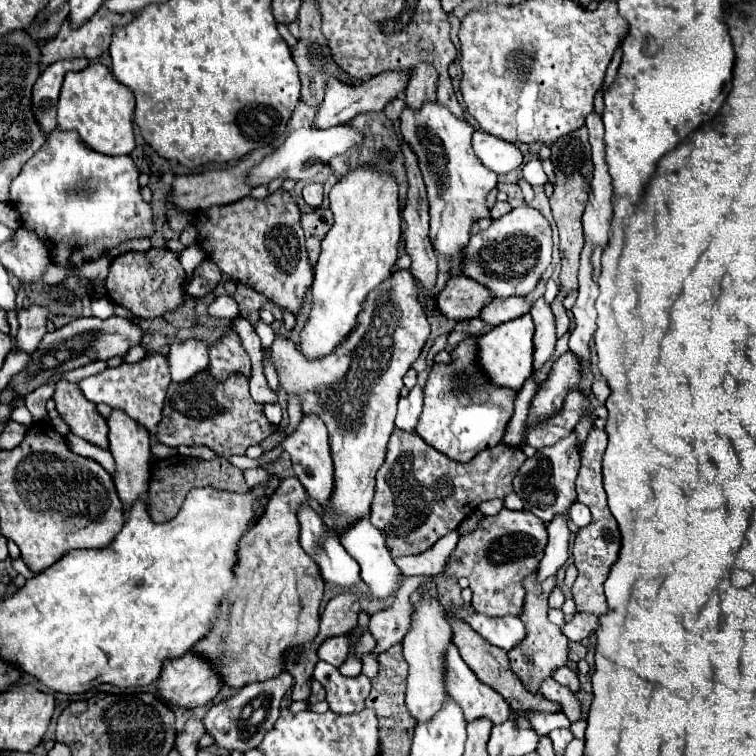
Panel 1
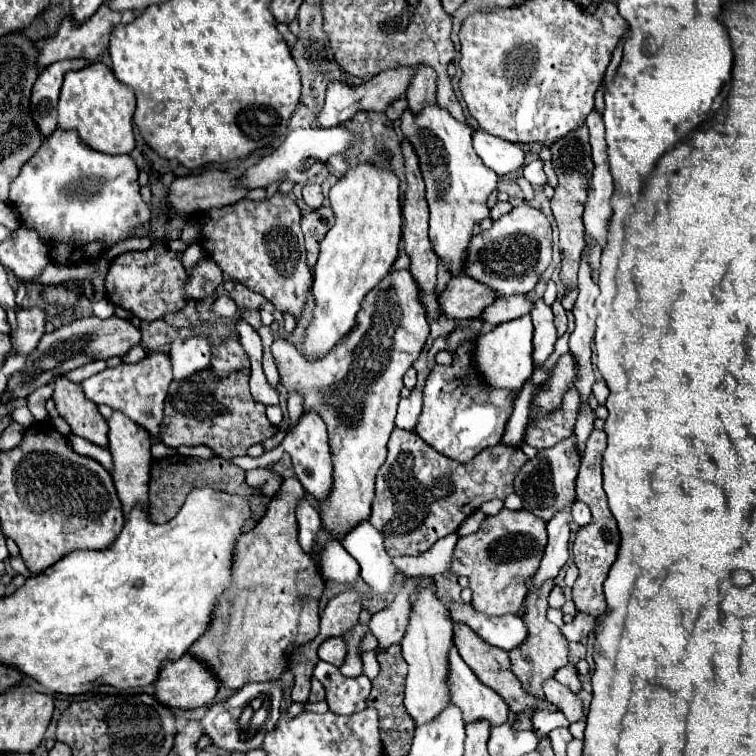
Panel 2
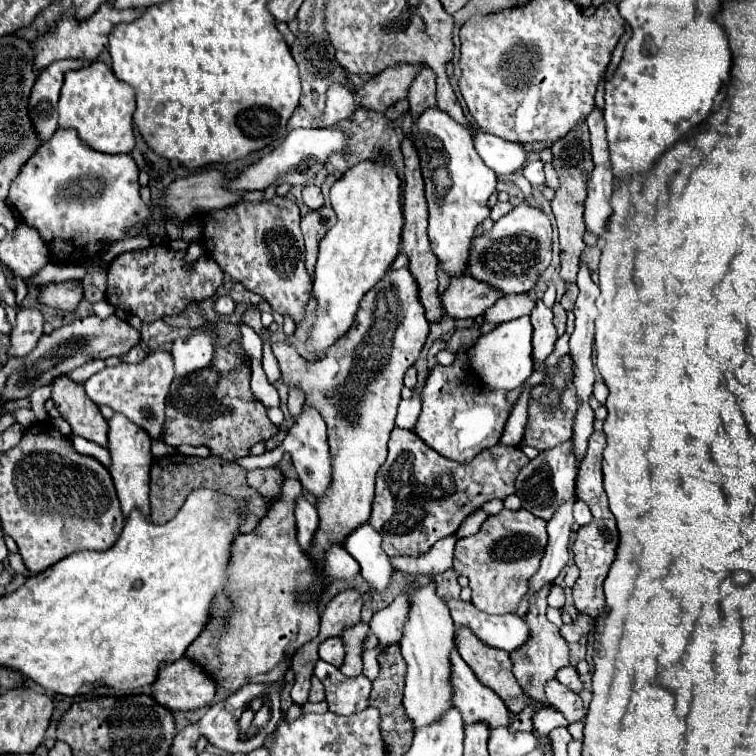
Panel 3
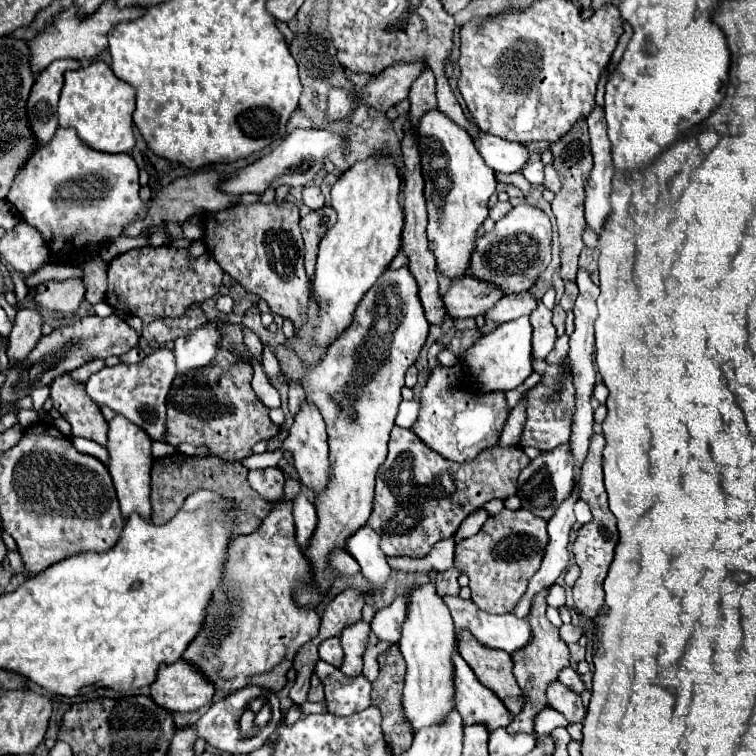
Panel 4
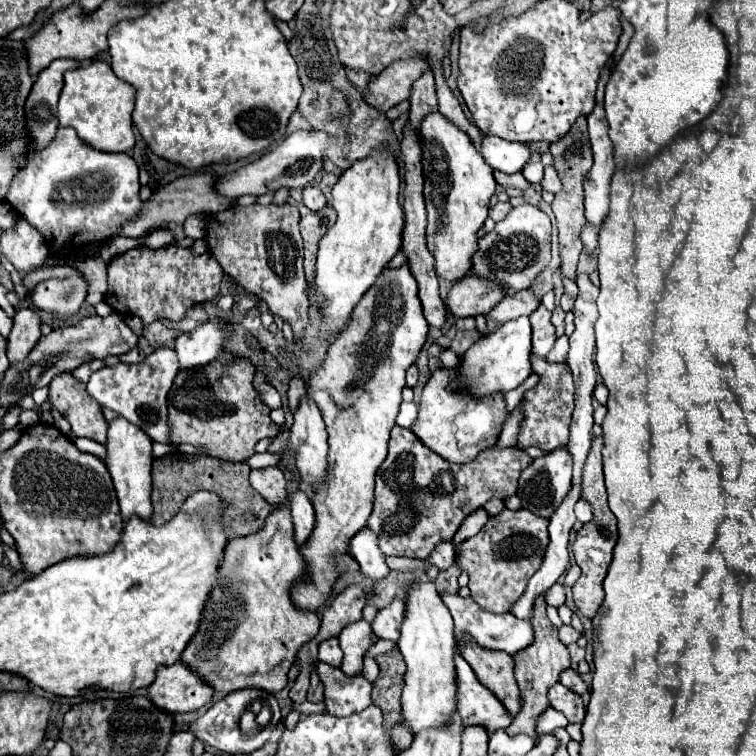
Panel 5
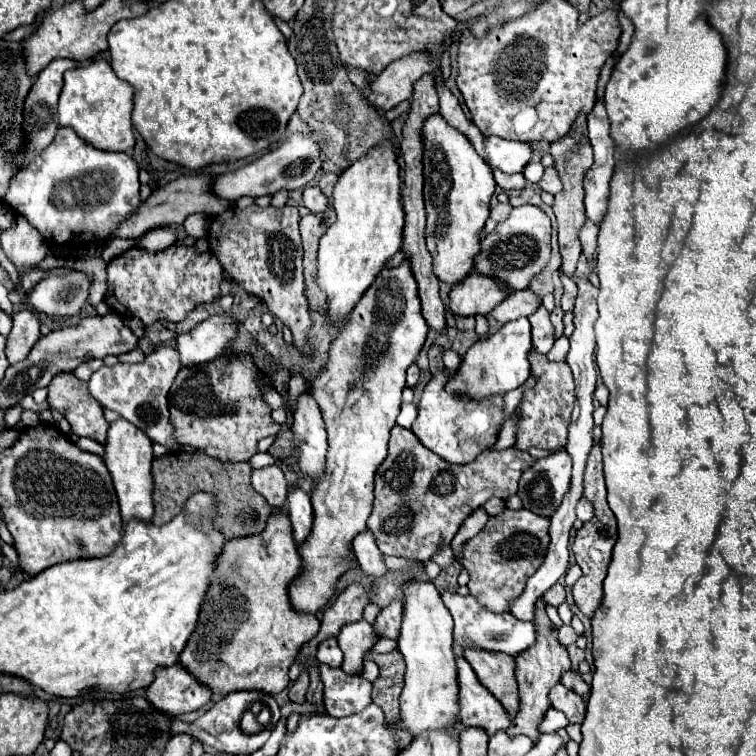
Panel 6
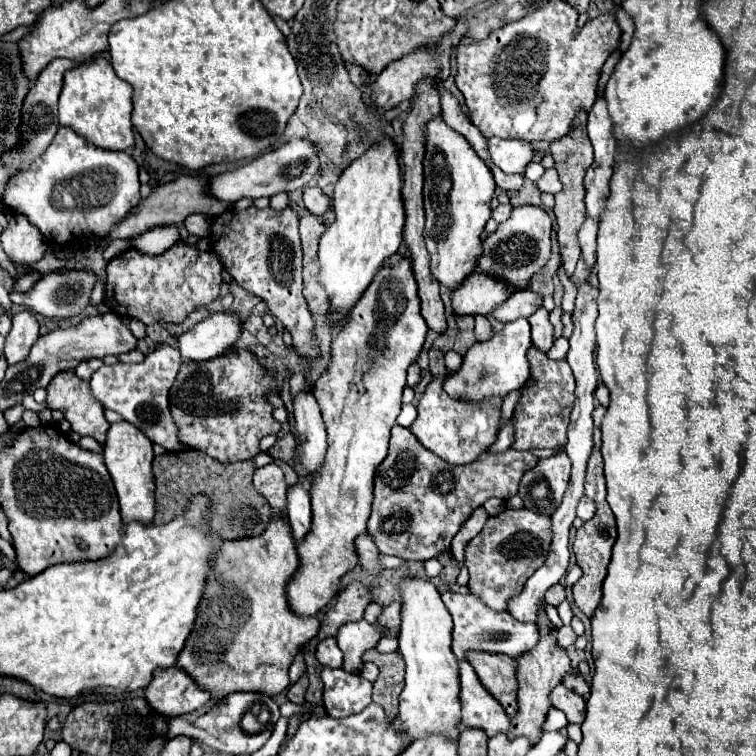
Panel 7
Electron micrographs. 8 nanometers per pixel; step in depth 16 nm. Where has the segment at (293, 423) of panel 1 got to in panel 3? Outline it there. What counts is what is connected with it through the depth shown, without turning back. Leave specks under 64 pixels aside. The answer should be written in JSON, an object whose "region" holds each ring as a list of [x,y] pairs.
{"region":[[[292,388],[288,393],[288,410],[291,414],[293,422],[302,411],[304,403],[304,393],[300,393],[300,389]]]}

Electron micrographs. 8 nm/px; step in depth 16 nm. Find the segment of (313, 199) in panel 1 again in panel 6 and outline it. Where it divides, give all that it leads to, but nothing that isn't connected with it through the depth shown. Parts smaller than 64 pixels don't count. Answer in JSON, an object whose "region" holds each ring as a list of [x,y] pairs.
{"region":[[[306,186],[304,188],[304,206],[310,212],[322,212],[322,210],[326,210],[328,200],[318,186]]]}

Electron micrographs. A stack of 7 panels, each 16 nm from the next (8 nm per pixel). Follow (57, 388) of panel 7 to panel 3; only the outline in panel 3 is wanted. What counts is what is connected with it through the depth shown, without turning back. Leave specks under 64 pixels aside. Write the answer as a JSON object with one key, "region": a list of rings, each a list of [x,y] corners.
{"region":[[[58,376],[54,380],[52,400],[60,416],[72,426],[74,436],[82,436],[104,448],[108,446],[108,422],[100,414],[98,406],[84,396],[84,388],[80,388],[80,384],[66,376]]]}

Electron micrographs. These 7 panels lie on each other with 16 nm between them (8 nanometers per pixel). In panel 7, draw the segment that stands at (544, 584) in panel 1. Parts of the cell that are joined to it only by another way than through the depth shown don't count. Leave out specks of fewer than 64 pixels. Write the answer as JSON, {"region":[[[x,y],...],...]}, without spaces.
{"region":[[[544,604],[540,606],[536,626],[538,626],[538,634],[540,634],[538,644],[532,650],[528,650],[528,652],[524,652],[522,656],[516,658],[516,662],[518,662],[516,678],[518,678],[518,684],[520,684],[520,690],[518,690],[518,714],[512,718],[510,730],[508,730],[508,738],[512,738],[512,736],[528,736],[532,740],[532,744],[536,744],[536,740],[540,740],[540,736],[542,736],[540,724],[544,722],[544,716],[552,706],[550,698],[548,698],[550,690],[556,684],[562,682],[562,676],[566,672],[570,672],[570,658],[566,654],[566,650],[560,648],[560,644],[556,642],[556,630],[550,624],[550,620],[546,618]]]}

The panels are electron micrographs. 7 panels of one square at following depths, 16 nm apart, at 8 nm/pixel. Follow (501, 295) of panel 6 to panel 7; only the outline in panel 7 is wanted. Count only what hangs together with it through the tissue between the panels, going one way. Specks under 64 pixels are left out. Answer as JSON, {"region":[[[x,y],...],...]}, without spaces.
{"region":[[[472,272],[460,286],[450,292],[450,300],[456,316],[486,316],[496,306],[500,306],[508,294],[510,292],[504,288],[504,284],[496,284],[496,280],[488,280],[488,276],[480,276],[480,272]]]}

